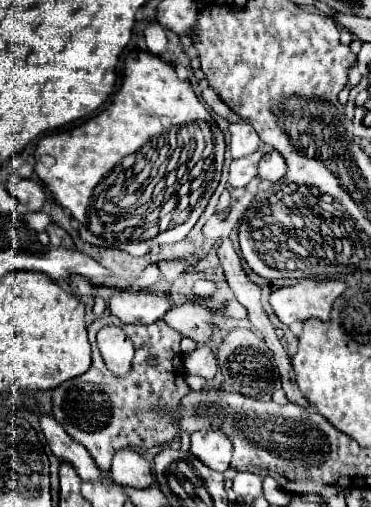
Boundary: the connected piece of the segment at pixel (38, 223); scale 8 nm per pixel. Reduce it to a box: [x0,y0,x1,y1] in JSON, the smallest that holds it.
[22,211,52,231]

